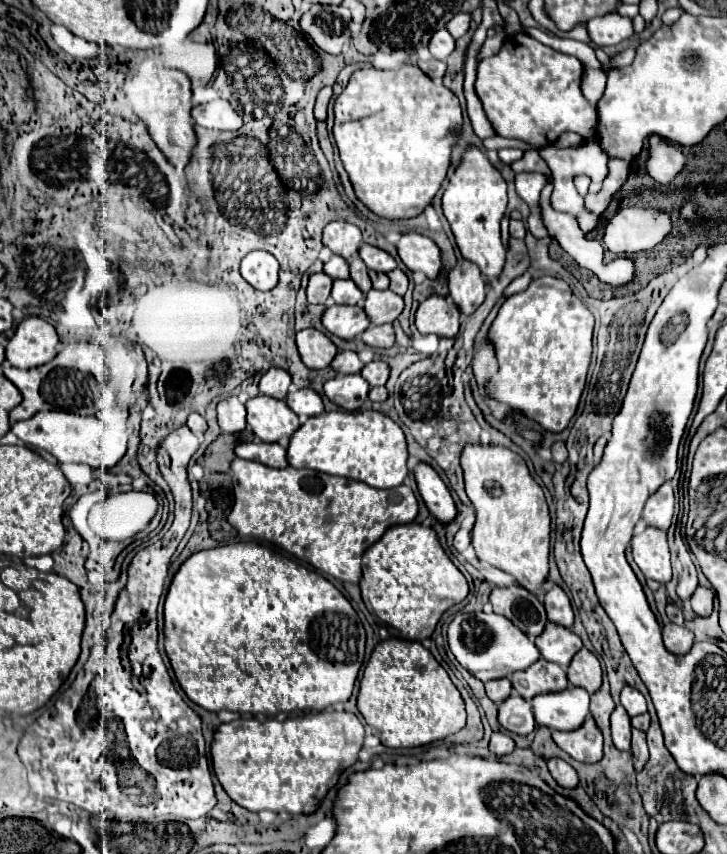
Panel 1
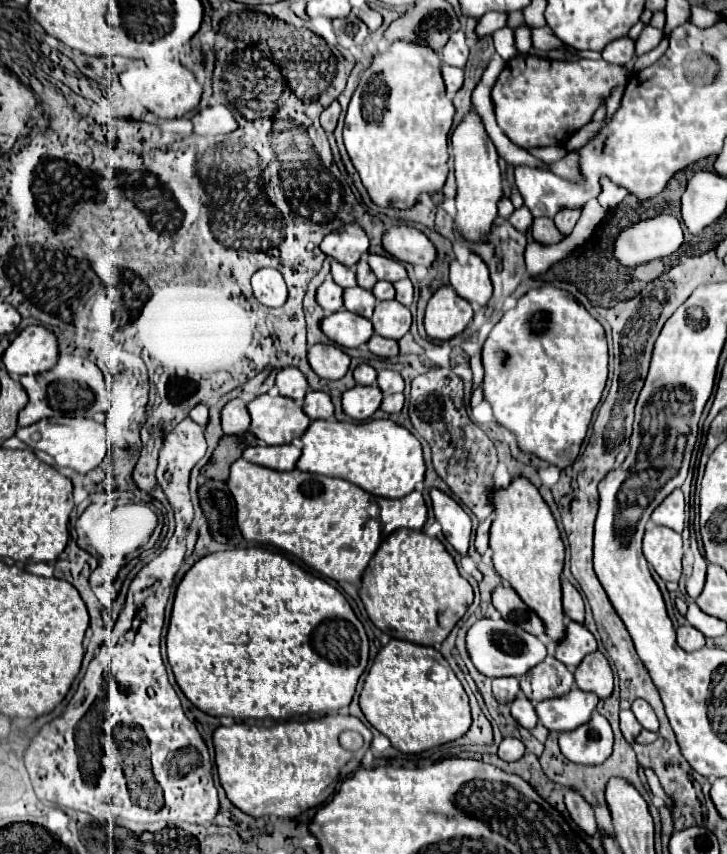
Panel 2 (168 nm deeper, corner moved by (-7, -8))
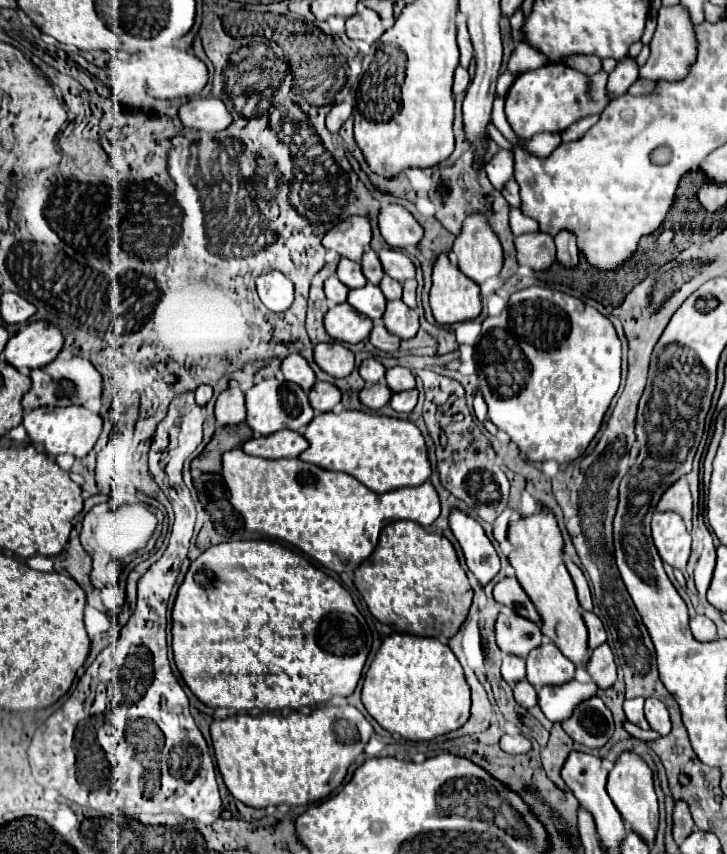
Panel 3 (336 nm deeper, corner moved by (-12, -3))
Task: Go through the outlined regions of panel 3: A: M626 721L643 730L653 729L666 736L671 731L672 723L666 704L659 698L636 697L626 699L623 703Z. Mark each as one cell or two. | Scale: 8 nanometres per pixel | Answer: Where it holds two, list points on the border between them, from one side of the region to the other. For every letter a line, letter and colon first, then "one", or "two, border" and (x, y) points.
A: two, border (644, 697), (644, 718), (650, 728)

